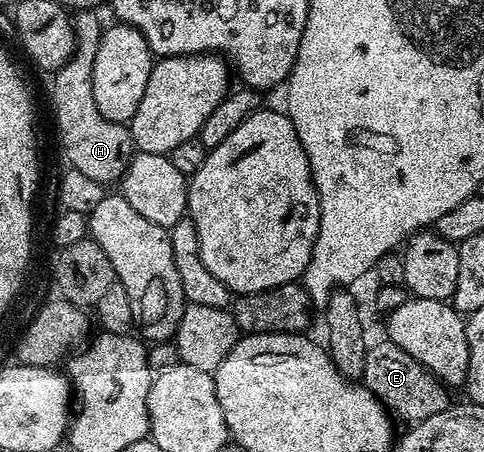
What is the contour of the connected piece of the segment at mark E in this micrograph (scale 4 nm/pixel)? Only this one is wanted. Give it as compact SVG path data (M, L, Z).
M389 341L366 350L362 385L388 409L389 415L397 419L400 417L405 424L426 420L427 417L437 415L450 405L449 391L445 389L440 379L435 378L422 364L418 364L414 356L402 352L402 348Z

